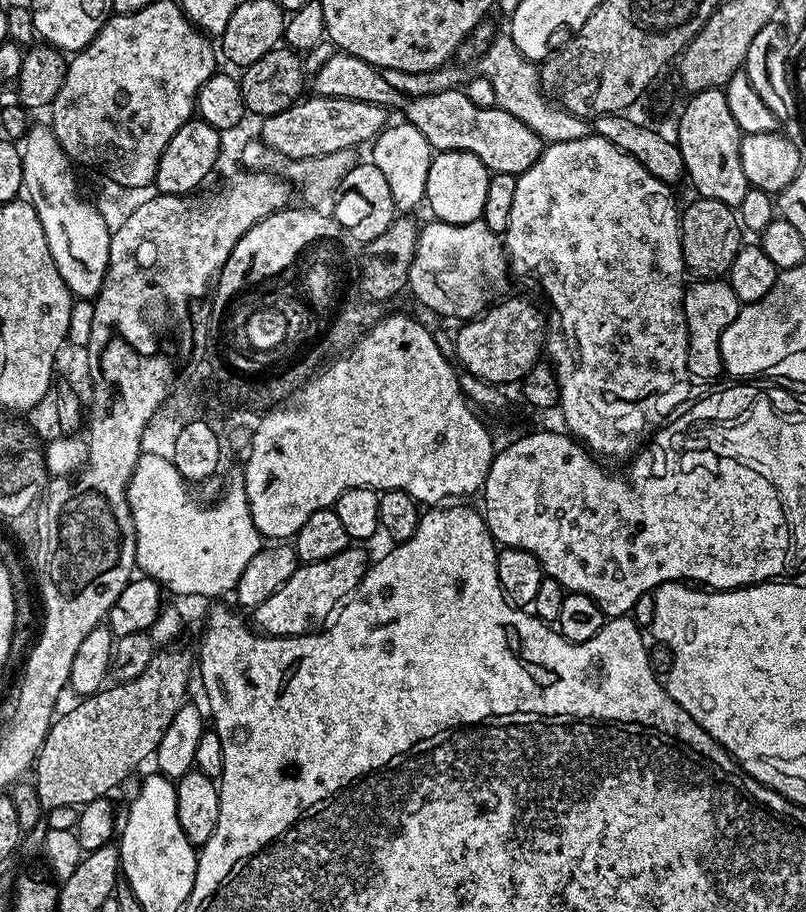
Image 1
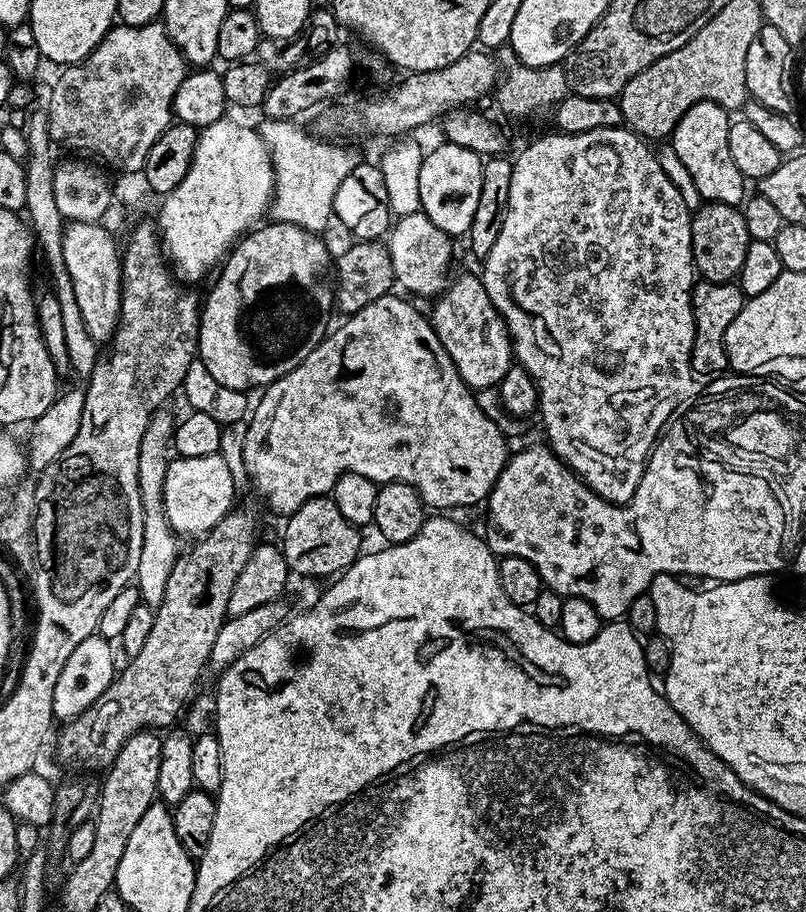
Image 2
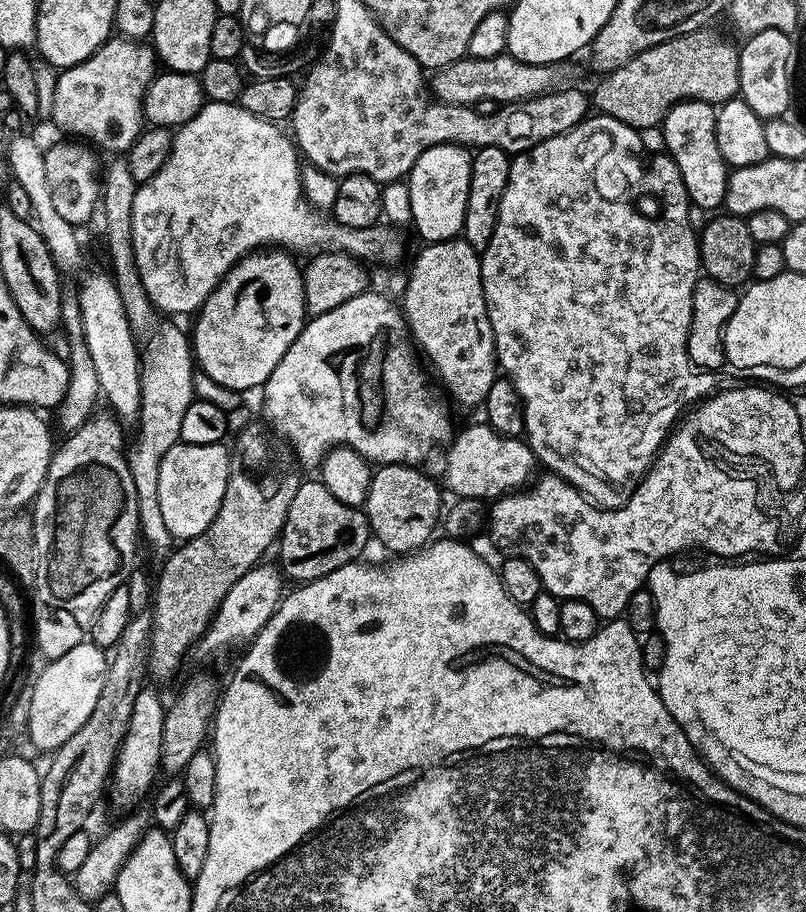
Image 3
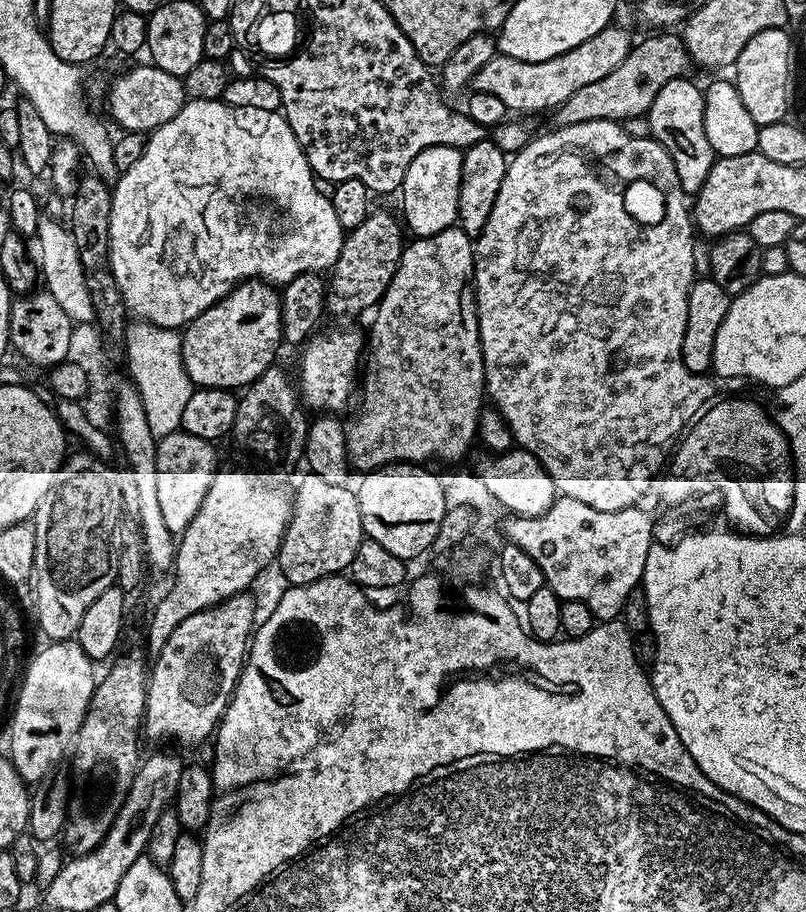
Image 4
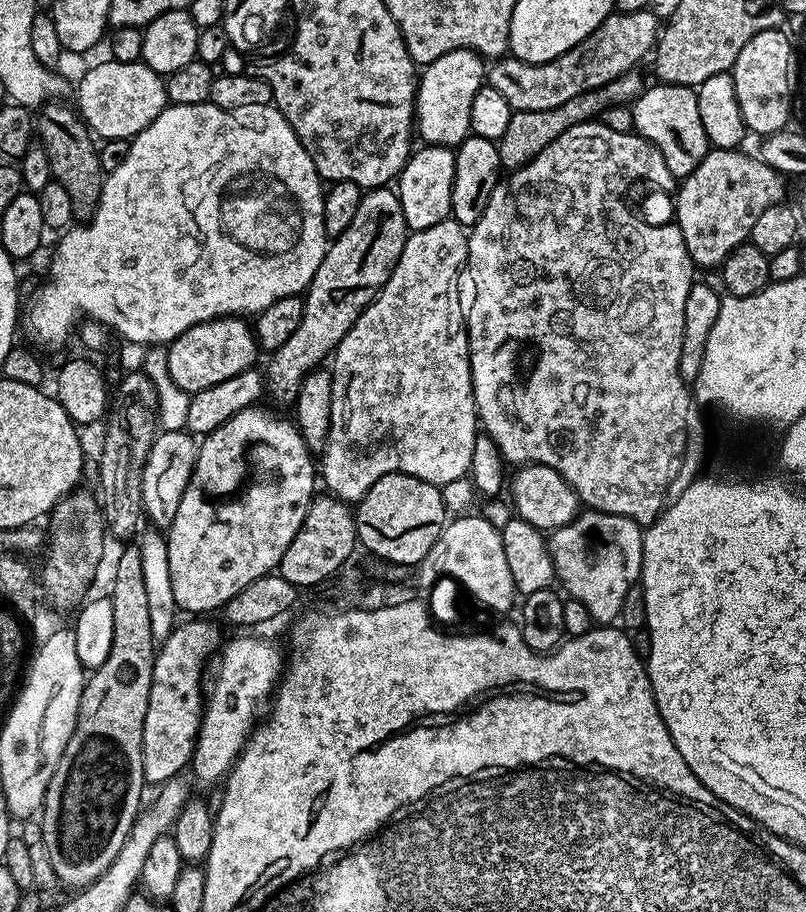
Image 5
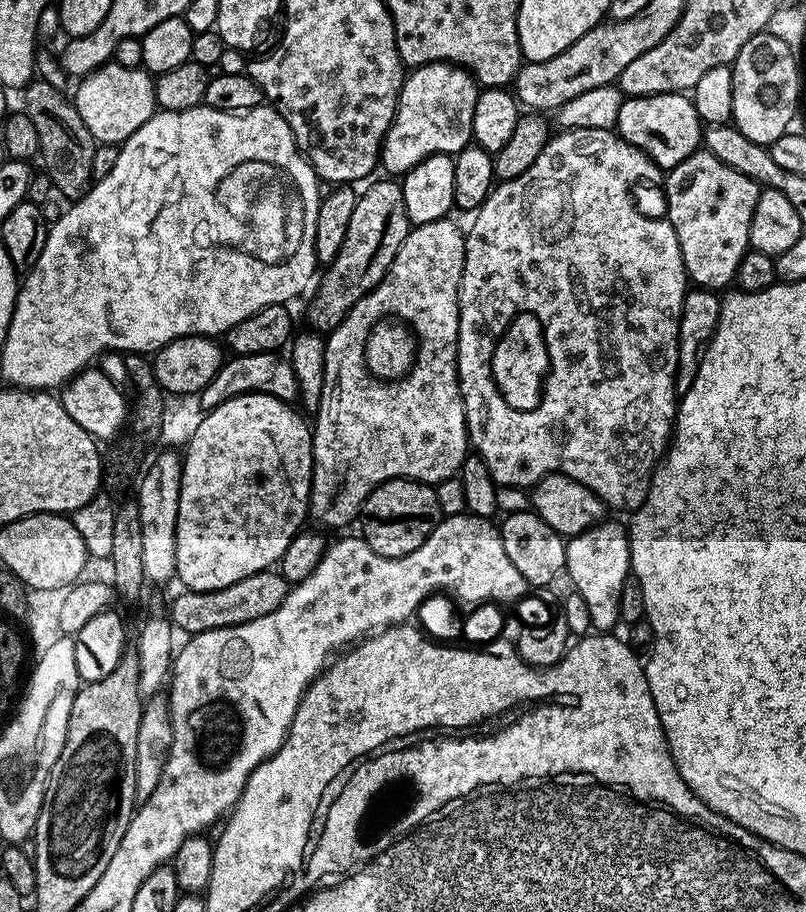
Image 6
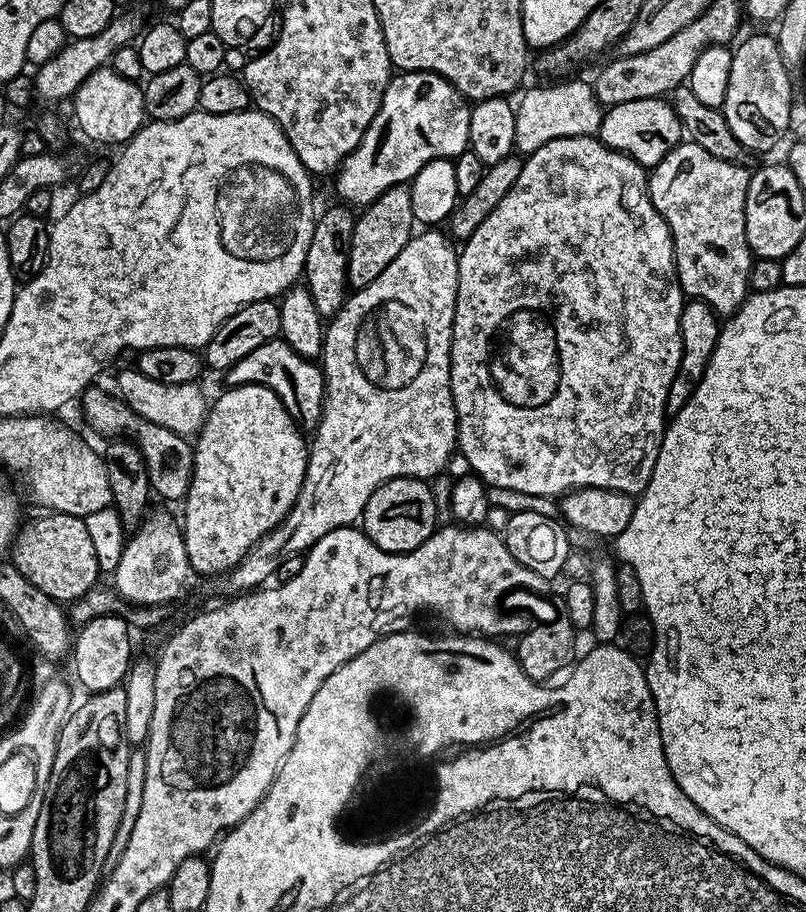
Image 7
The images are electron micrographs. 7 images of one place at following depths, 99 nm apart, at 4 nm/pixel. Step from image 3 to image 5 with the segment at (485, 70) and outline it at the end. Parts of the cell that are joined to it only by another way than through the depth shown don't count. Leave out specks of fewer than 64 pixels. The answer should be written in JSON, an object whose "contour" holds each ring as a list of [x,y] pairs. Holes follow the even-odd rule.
{"contour":[[[616,10],[613,11],[612,15],[605,18],[585,40],[578,42],[578,46],[566,50],[566,54],[562,54],[550,62],[545,64],[527,64],[515,58],[497,59],[493,63],[496,65],[493,68],[491,65],[487,69],[486,84],[487,87],[498,90],[498,94],[502,94],[502,98],[506,98],[506,102],[510,102],[513,112],[550,110],[550,106],[562,106],[562,102],[566,102],[570,98],[578,98],[578,94],[582,94],[586,90],[594,90],[598,86],[608,84],[622,74],[633,71],[637,67],[636,63],[647,52],[649,55],[655,49],[661,28],[661,21],[656,21],[656,16],[652,13],[652,10],[643,12],[622,12]]]}

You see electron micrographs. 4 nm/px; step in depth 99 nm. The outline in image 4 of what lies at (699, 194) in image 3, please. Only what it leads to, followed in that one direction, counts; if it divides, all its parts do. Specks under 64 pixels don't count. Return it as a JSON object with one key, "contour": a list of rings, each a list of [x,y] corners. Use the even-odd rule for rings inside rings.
{"contour":[[[681,78],[666,82],[662,90],[658,90],[658,98],[650,106],[647,118],[652,131],[651,139],[659,142],[660,147],[672,159],[674,170],[680,179],[678,187],[686,194],[699,192],[710,174],[714,153],[706,138],[706,122],[704,121],[704,93],[701,85],[696,85],[689,78]]]}

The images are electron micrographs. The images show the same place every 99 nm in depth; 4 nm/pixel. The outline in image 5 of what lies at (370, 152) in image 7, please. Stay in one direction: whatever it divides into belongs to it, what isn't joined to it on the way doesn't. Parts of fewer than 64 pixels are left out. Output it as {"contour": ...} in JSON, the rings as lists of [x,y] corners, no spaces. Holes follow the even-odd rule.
{"contour":[[[471,48],[450,50],[419,73],[416,85],[414,128],[425,145],[455,146],[471,133],[470,105],[474,94],[486,84],[485,61]]]}

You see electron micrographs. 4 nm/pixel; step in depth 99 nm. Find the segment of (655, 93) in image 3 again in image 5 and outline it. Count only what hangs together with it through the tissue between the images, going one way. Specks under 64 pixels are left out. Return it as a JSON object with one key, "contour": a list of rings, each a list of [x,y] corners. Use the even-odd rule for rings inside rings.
{"contour":[[[633,70],[622,74],[608,84],[598,86],[594,90],[586,90],[582,94],[578,94],[578,98],[570,98],[566,102],[562,102],[562,106],[550,106],[550,110],[513,112],[510,122],[496,146],[500,155],[501,169],[523,168],[535,156],[542,154],[542,150],[546,150],[546,146],[550,146],[550,142],[562,138],[562,134],[566,134],[566,130],[570,130],[570,126],[595,121],[601,113],[616,105],[631,105],[646,87],[646,81],[638,73],[639,71]]]}

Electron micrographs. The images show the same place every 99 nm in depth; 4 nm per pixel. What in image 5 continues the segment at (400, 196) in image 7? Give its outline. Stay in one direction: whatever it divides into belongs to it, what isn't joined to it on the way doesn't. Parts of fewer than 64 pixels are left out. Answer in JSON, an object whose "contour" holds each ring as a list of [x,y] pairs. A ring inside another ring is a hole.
{"contour":[[[391,187],[370,188],[361,195],[354,222],[329,243],[314,278],[303,293],[304,309],[296,333],[277,352],[271,353],[268,376],[266,372],[267,395],[288,405],[295,401],[306,373],[331,357],[342,338],[346,338],[350,326],[358,322],[366,306],[380,293],[409,235],[402,202]]]}

